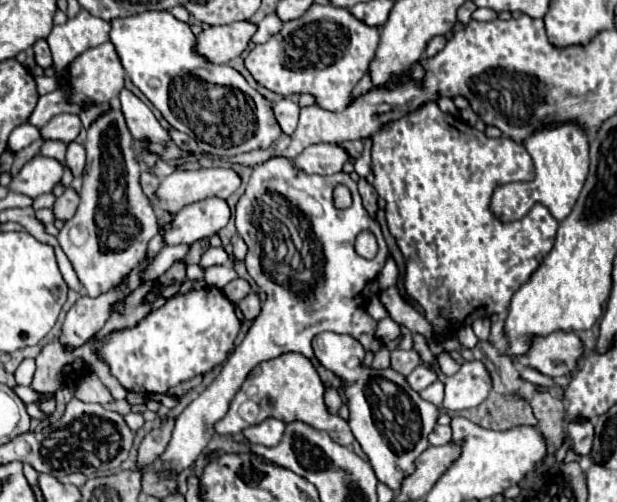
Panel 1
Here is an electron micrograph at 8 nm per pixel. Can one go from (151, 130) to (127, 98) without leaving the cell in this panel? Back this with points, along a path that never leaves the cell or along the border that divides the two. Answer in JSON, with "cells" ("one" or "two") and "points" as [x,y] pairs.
{"cells":"one","points":[[140,115]]}

